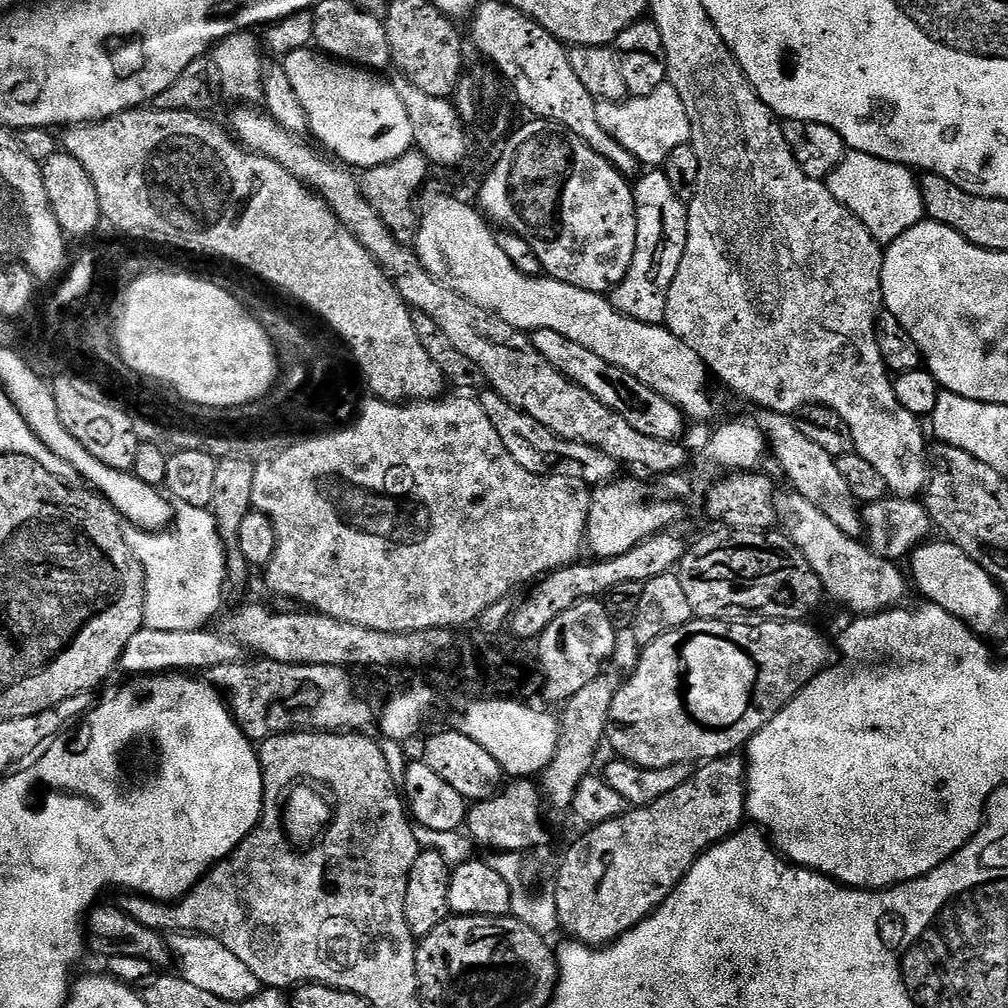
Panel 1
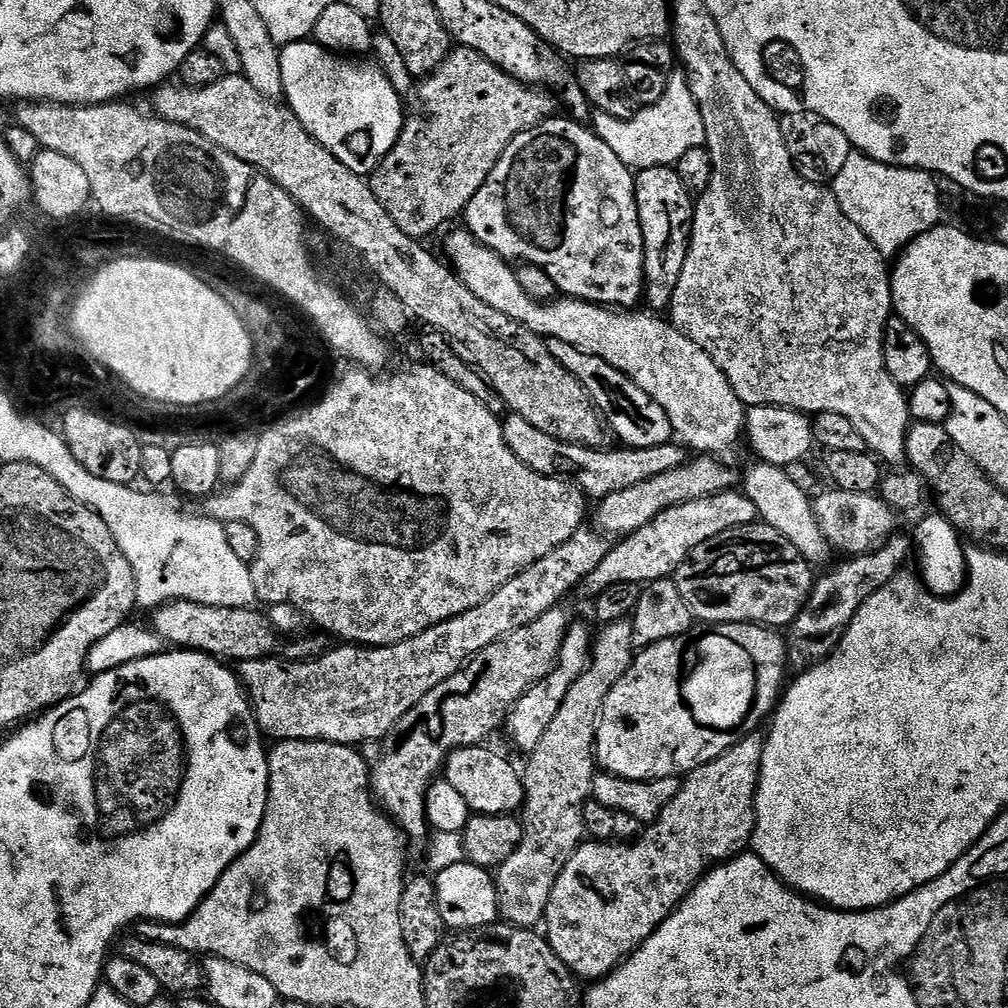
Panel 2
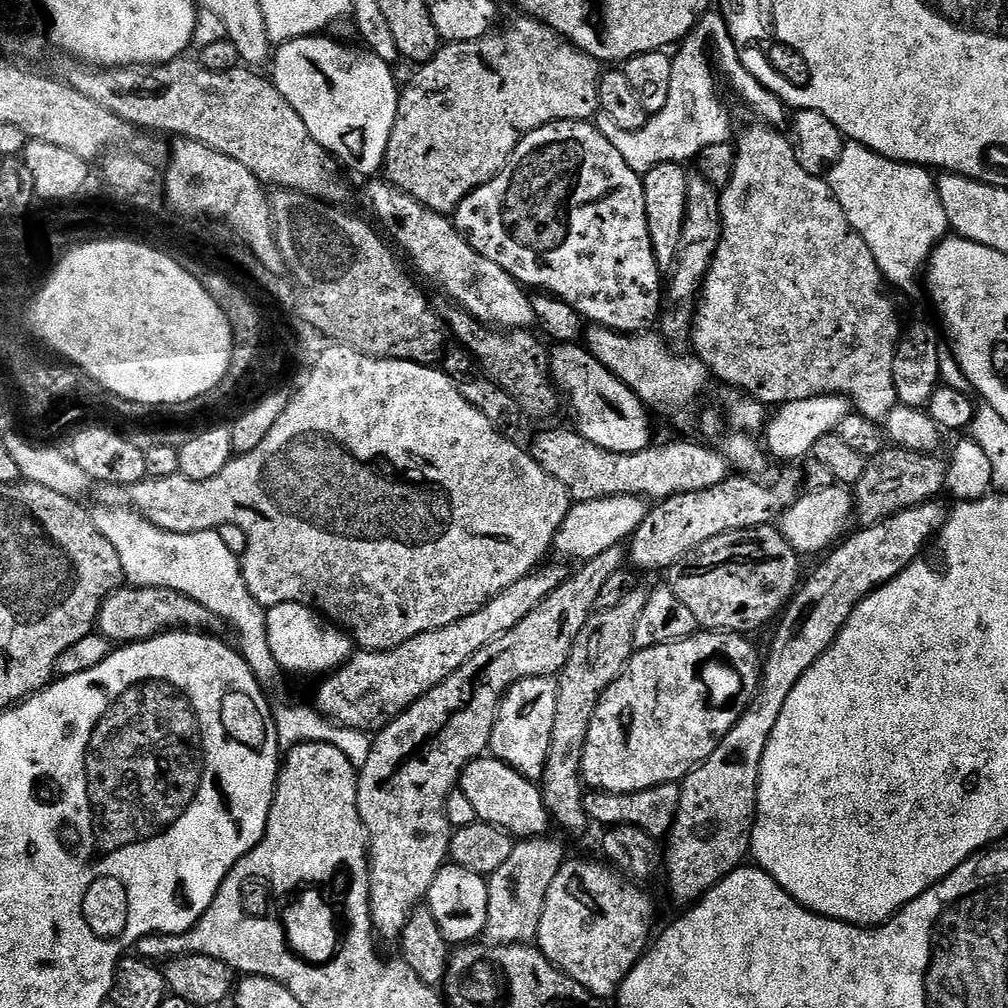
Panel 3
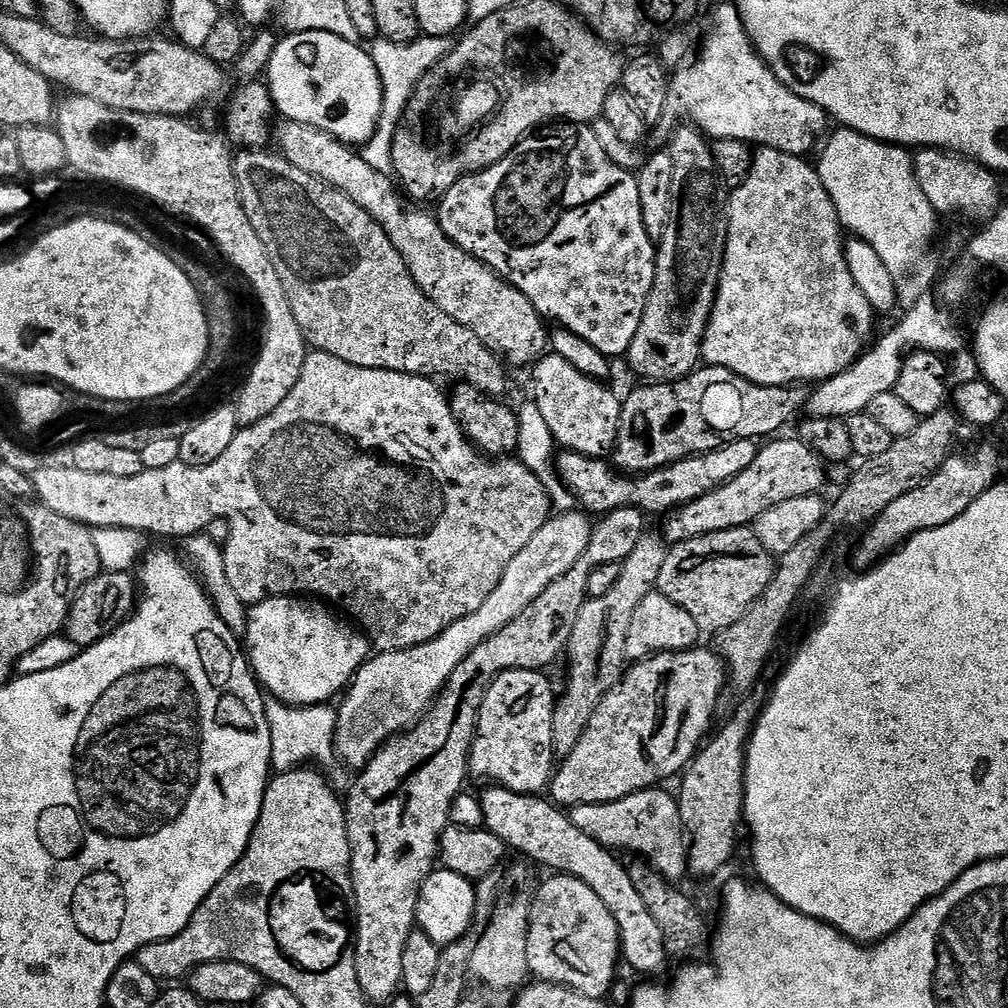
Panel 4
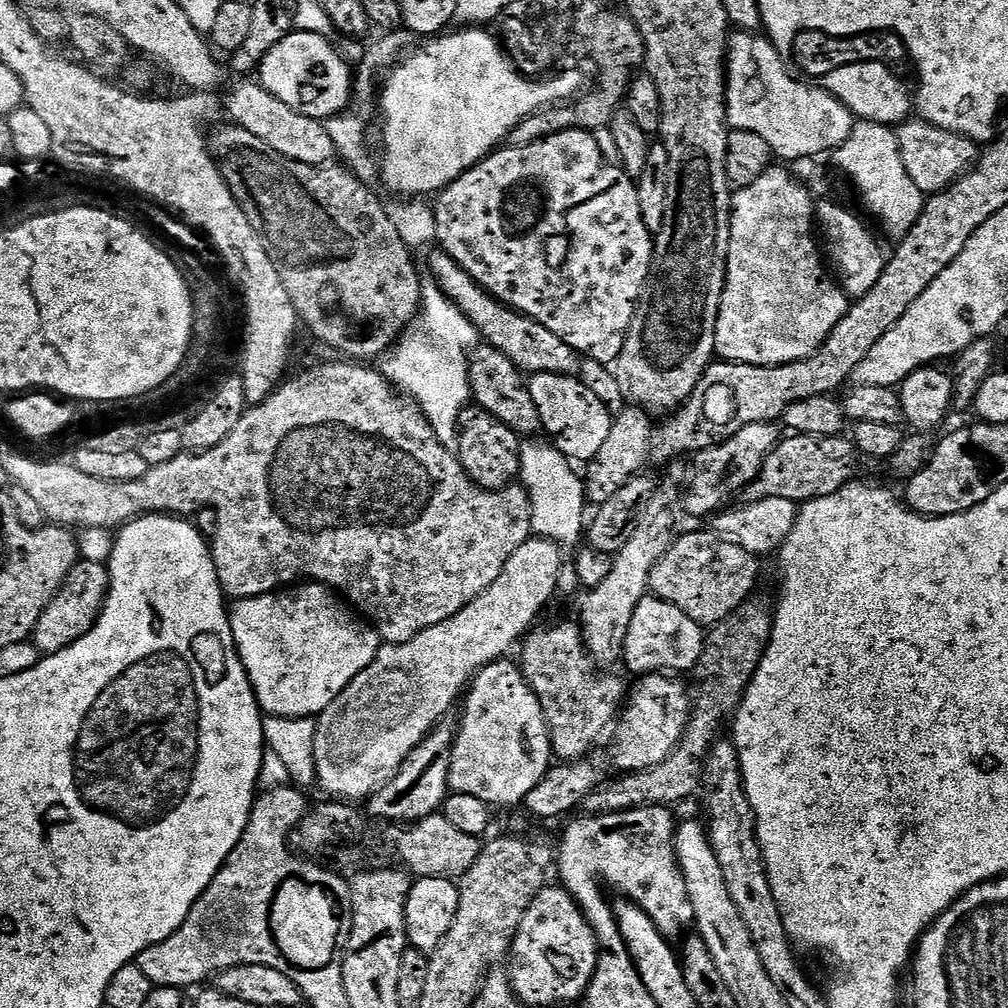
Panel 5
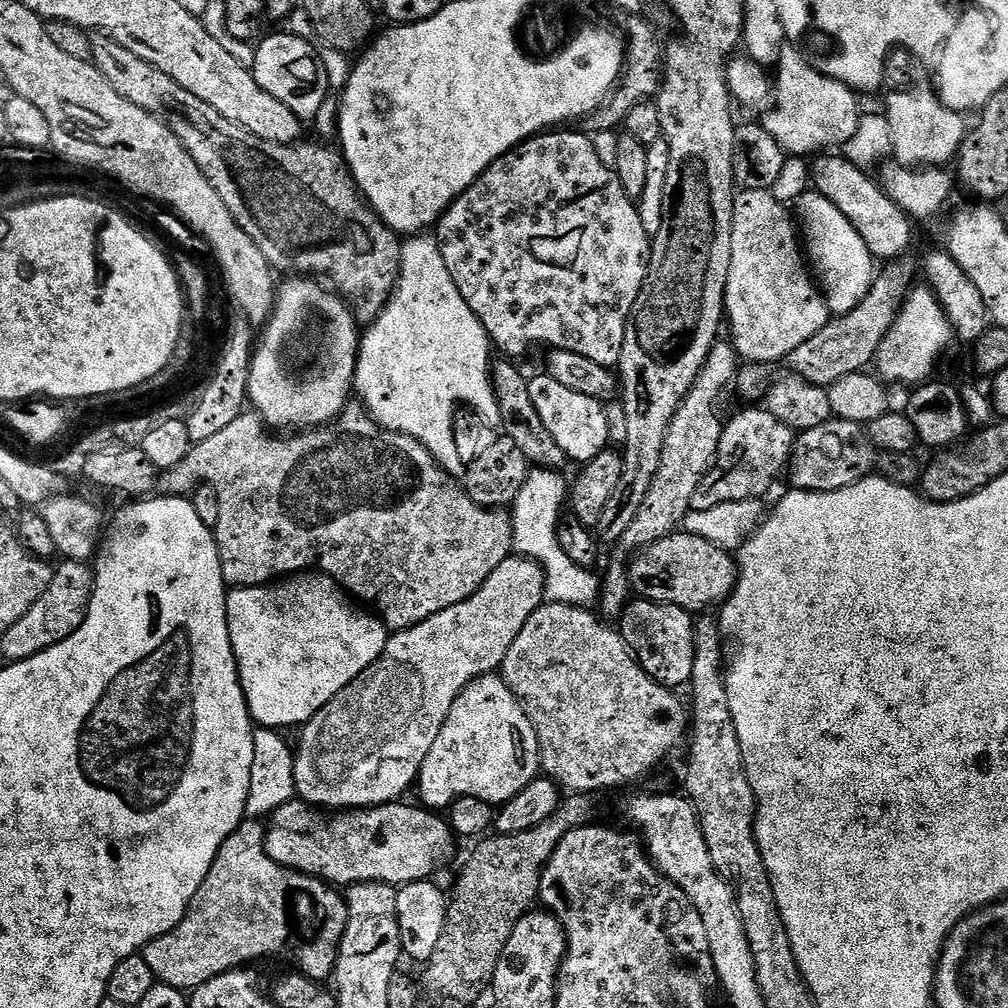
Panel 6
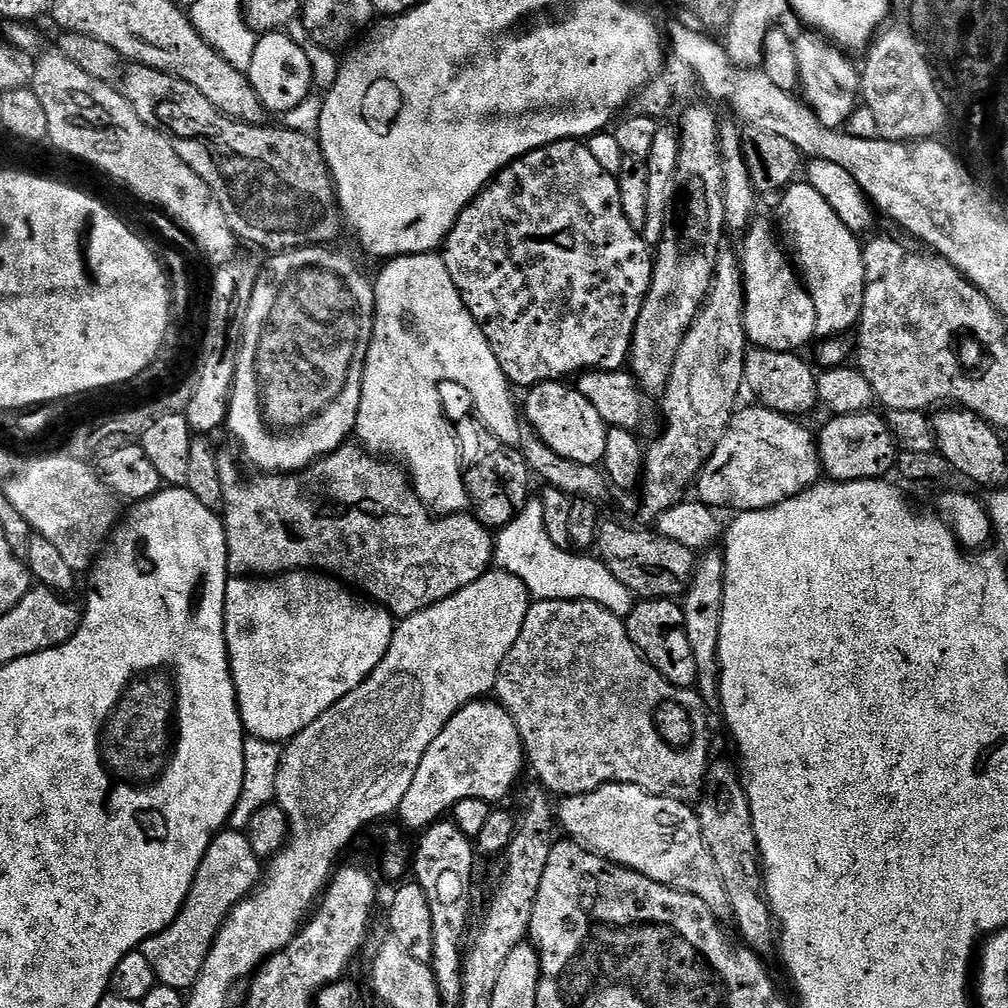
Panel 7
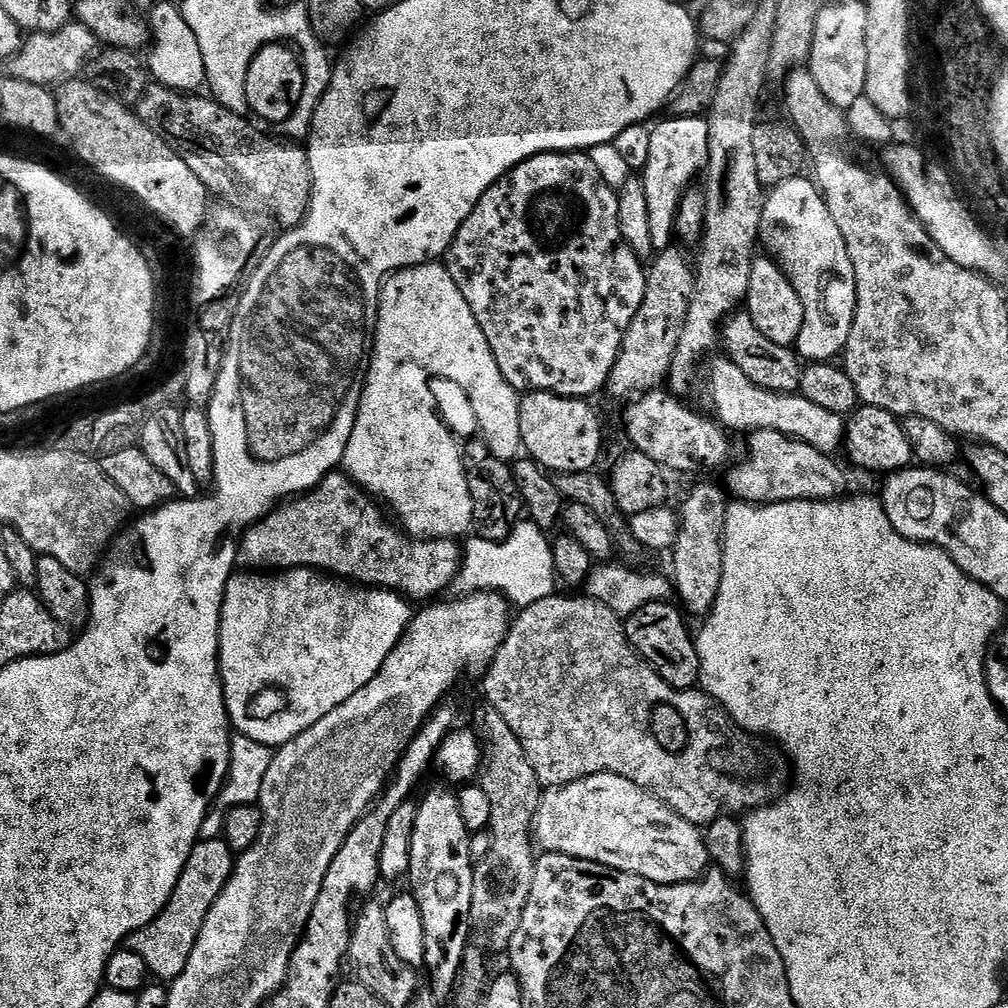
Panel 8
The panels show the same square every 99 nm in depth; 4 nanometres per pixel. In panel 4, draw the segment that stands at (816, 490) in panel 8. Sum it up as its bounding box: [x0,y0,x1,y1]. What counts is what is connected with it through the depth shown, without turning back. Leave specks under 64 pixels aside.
[554,440,758,514]

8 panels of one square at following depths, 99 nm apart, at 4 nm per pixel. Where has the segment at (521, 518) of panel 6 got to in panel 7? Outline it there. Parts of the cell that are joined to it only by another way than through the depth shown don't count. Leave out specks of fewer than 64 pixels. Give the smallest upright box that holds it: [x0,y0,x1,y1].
[494,498,632,618]

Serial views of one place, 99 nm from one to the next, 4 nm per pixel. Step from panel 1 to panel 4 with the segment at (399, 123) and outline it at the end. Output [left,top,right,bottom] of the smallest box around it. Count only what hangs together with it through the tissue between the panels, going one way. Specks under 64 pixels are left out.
[266,30,384,146]

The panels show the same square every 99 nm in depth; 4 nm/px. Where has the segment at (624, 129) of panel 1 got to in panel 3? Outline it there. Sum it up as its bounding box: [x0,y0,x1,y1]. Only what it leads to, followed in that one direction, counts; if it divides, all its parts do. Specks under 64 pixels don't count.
[595,11,733,174]

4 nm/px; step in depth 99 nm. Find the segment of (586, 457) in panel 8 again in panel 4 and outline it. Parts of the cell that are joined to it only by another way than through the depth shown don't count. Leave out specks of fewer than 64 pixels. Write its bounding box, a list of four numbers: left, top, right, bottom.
[531,354,621,457]

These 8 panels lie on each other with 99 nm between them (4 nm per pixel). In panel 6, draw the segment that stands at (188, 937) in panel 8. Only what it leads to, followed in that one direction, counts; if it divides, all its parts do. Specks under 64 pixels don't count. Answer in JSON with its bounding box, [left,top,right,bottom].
[142,819,348,990]

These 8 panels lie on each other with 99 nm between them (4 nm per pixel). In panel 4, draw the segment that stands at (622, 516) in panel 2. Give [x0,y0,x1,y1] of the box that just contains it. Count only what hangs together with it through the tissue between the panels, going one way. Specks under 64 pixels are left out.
[337,510,594,770]

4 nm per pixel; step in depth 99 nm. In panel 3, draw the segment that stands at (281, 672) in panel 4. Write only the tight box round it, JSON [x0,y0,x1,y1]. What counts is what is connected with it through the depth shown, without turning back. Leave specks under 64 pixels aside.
[267,604,353,677]

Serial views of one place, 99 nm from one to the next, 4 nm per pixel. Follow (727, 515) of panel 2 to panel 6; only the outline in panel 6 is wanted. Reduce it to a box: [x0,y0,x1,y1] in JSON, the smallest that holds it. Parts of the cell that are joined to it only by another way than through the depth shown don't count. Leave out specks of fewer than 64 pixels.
[790,418,878,492]

